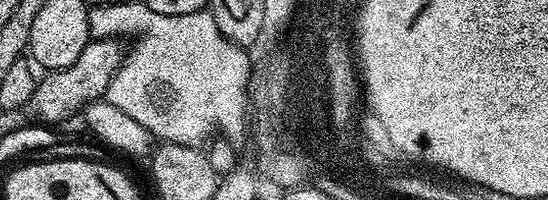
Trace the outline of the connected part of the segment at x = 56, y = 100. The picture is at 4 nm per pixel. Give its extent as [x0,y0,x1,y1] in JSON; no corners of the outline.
[30,38,125,126]

